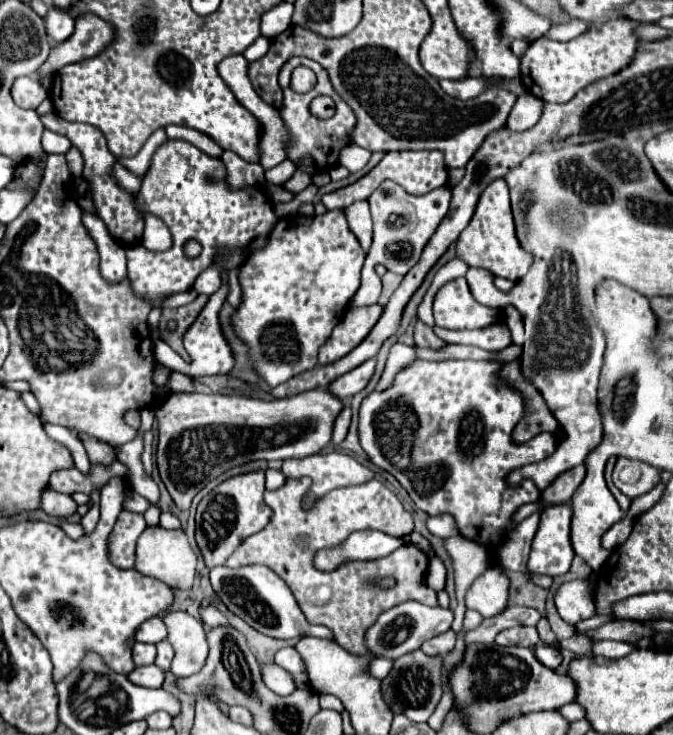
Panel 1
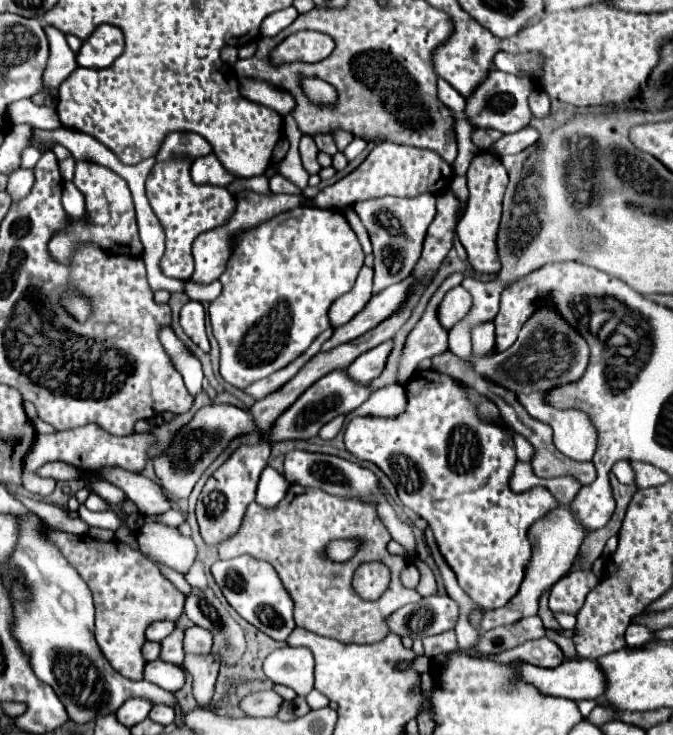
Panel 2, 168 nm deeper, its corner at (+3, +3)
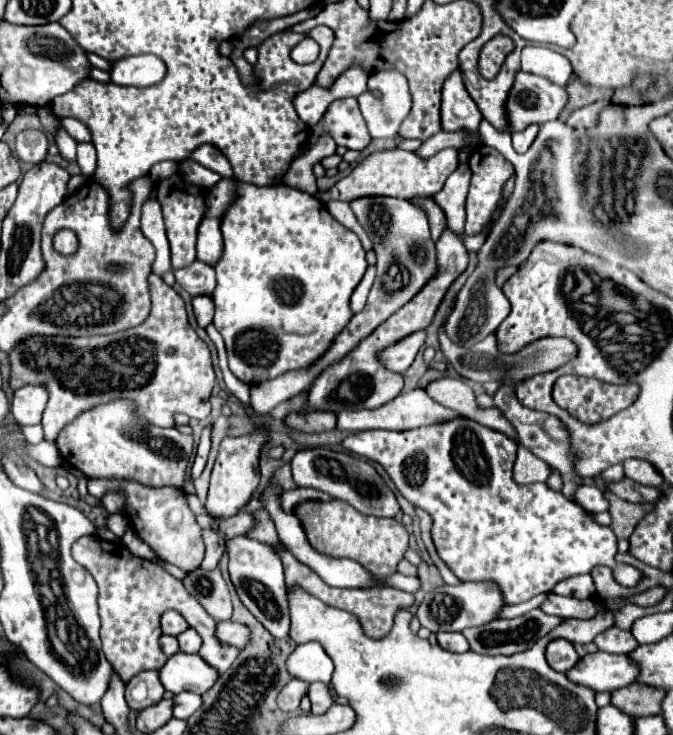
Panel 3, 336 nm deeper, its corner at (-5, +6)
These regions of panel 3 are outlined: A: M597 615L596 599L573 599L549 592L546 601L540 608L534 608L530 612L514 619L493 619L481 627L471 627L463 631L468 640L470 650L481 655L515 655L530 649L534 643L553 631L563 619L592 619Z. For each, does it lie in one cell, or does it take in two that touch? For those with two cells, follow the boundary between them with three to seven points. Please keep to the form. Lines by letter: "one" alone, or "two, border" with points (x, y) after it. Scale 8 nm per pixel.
A: two, border (538, 608), (547, 614), (563, 618)

